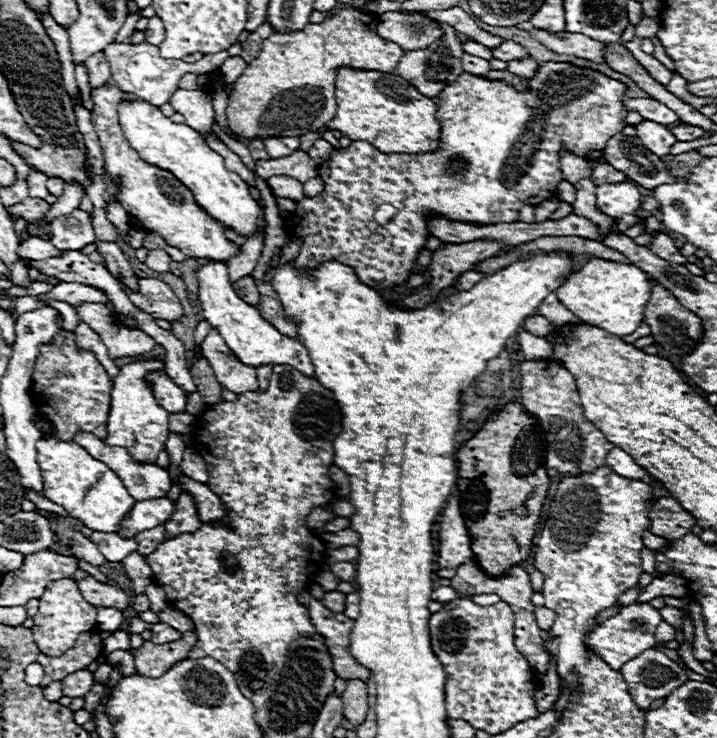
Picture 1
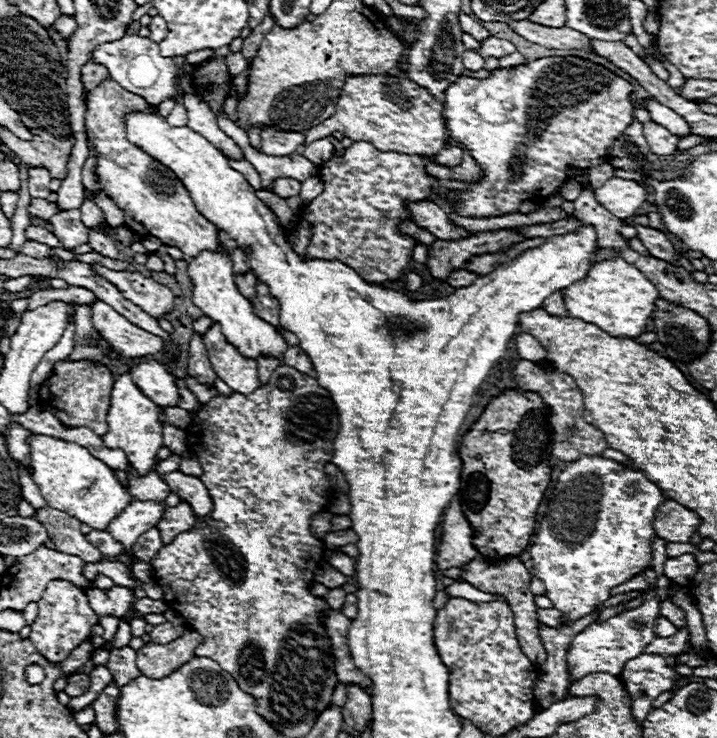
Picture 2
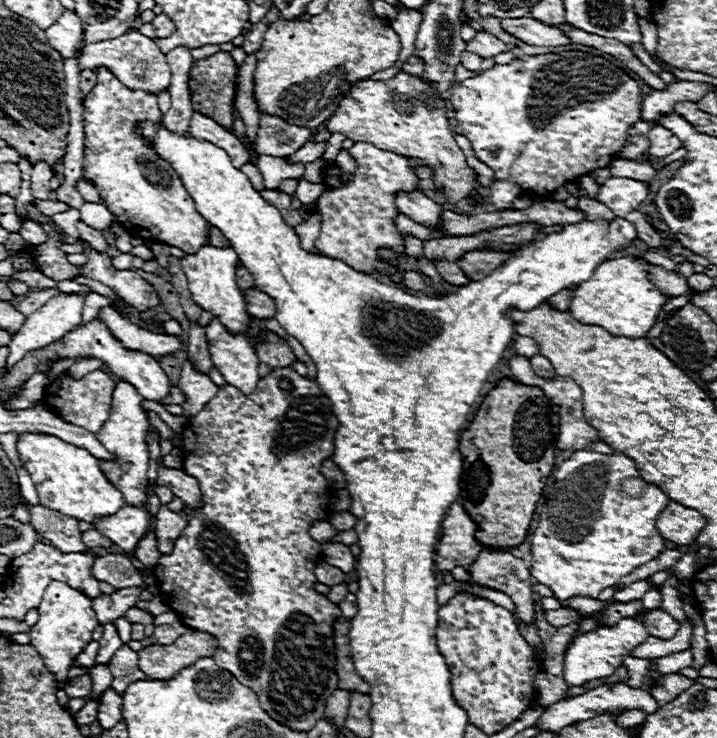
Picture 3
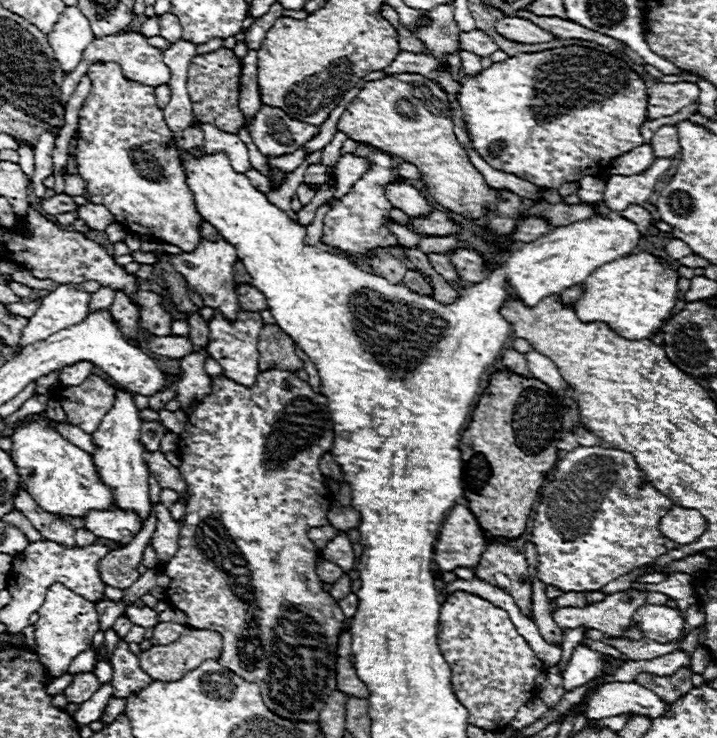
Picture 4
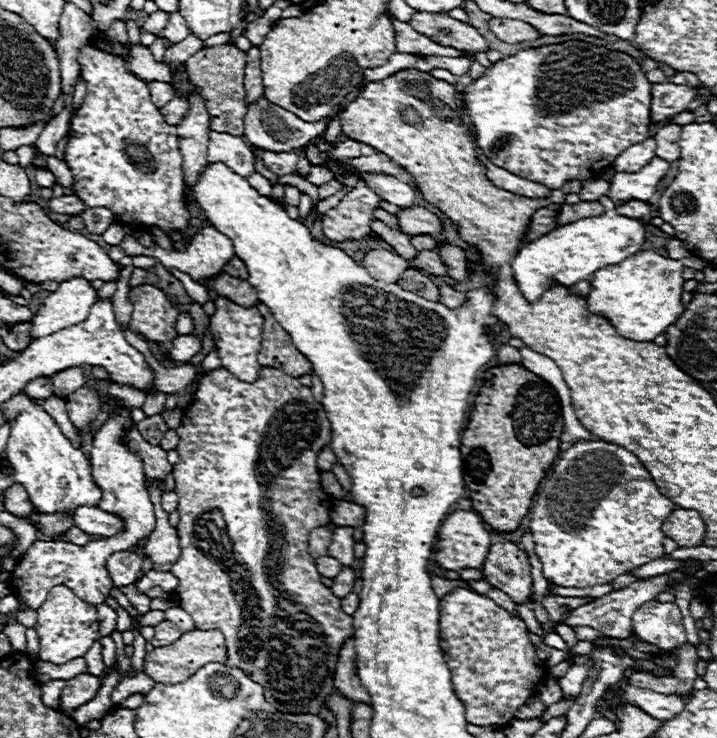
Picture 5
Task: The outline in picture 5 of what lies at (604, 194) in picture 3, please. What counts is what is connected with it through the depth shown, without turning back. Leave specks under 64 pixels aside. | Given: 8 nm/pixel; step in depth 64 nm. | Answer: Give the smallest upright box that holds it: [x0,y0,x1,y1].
[608,156,670,204]

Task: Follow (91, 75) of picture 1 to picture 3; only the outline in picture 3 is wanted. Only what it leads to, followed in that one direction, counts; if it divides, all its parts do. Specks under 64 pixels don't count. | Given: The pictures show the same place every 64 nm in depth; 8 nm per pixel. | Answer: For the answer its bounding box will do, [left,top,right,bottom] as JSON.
[80,70,96,98]

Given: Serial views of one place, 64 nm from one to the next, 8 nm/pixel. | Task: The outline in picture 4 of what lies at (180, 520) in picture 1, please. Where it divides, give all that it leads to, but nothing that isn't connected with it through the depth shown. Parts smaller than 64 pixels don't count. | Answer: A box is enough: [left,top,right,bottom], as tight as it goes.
[150,502,180,564]

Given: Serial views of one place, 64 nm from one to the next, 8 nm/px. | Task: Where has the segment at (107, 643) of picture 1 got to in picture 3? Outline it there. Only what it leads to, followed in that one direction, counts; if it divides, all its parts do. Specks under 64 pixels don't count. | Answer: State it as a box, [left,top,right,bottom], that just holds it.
[114,617,132,644]

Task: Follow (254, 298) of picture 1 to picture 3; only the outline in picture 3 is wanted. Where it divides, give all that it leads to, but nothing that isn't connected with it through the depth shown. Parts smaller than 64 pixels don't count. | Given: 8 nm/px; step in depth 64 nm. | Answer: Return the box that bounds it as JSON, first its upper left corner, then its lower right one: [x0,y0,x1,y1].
[236,266,254,290]

